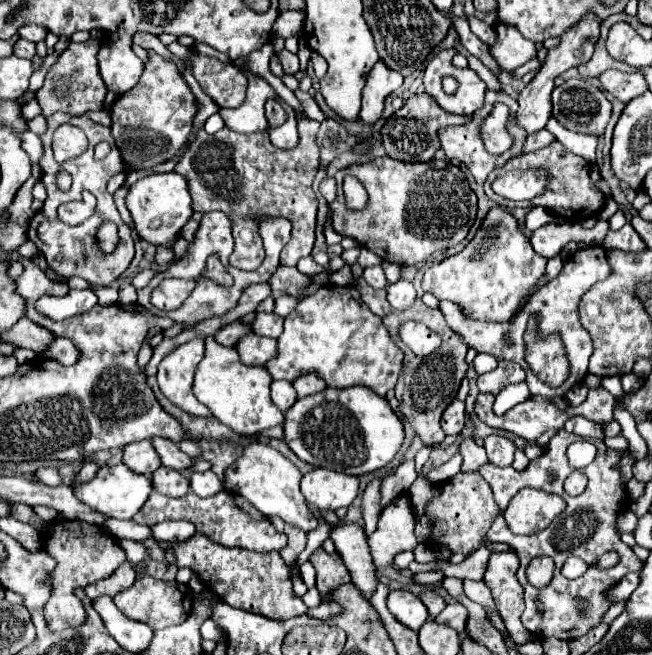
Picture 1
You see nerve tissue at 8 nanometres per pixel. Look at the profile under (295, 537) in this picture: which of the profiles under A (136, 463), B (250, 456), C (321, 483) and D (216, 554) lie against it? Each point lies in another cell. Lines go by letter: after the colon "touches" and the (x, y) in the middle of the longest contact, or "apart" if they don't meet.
A: apart
B: touches (287, 523)
C: apart
D: touches (283, 559)

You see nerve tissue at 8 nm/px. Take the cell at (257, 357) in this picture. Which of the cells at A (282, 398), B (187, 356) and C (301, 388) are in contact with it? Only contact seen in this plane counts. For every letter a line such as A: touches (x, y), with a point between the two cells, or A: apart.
A: apart
B: apart
C: apart

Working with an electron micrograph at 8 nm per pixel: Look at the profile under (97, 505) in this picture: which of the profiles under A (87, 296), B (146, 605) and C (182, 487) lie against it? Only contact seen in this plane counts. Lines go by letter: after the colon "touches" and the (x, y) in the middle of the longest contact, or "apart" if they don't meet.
A: apart
B: apart
C: touches (151, 482)

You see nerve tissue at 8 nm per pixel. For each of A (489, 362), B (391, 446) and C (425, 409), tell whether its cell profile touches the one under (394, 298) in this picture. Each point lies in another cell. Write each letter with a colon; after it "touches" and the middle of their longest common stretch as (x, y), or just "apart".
A: apart
B: apart
C: touches (393, 307)

